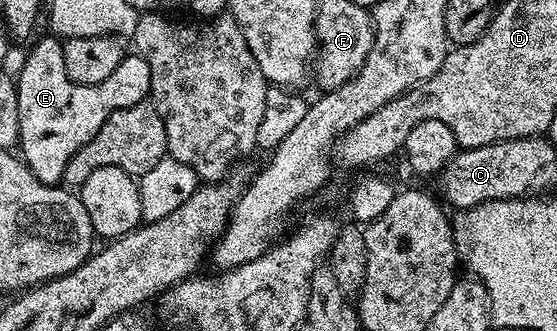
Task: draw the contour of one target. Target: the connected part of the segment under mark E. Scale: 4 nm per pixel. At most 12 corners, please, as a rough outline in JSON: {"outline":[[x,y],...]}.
{"outline":[[62,41],[16,73],[21,160],[58,185],[108,115],[149,98],[127,55],[104,83],[72,83]]}

